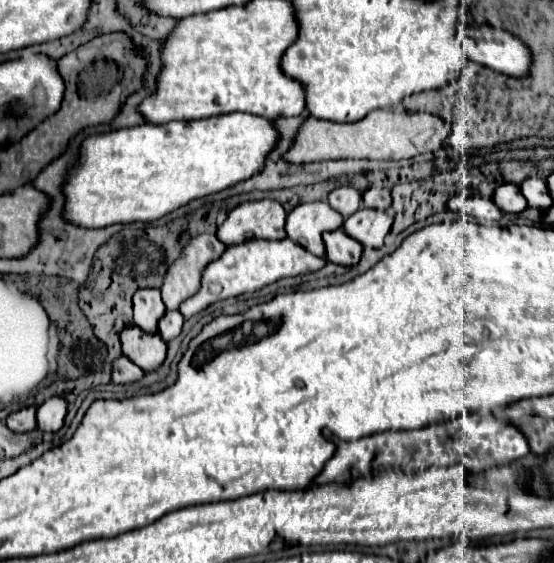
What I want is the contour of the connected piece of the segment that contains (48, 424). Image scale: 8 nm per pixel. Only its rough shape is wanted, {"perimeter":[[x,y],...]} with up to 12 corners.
{"perimeter":[[60,395],[38,407],[38,429],[58,431],[64,425],[66,403]]}

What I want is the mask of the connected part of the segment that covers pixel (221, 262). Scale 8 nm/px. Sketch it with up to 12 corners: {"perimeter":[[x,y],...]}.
{"perimeter":[[290,239],[226,247],[202,271],[188,319],[326,263]]}

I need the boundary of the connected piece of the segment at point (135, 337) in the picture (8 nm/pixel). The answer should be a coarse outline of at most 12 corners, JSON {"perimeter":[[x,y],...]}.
{"perimeter":[[132,323],[120,331],[122,353],[144,371],[160,367],[166,343]]}

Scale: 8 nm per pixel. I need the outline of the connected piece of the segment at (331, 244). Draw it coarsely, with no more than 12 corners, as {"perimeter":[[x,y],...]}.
{"perimeter":[[342,229],[324,233],[326,259],[356,265],[362,245]]}

